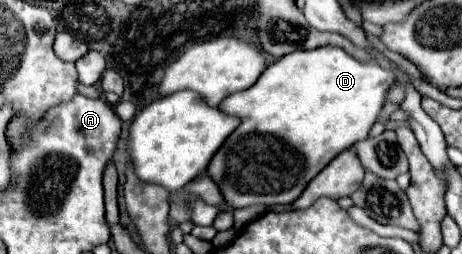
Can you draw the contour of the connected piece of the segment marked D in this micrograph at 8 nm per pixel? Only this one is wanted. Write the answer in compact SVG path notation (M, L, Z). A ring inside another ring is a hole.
M321 46L317 50L301 50L281 56L265 68L251 88L229 94L229 98L219 104L225 114L237 116L241 124L211 158L207 176L219 186L225 204L235 210L255 204L269 206L293 202L339 152L367 138L391 84L391 72L383 70L377 62L361 64L341 48Z

